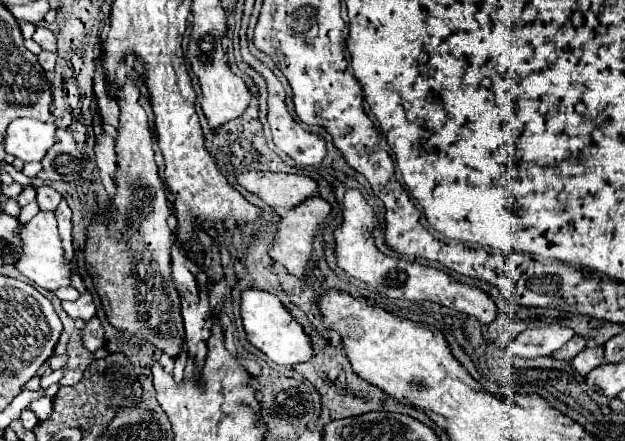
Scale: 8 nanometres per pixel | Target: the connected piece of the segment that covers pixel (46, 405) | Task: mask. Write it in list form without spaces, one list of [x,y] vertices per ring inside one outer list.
[[[44,396],[38,400],[31,402],[28,408],[37,415],[40,421],[44,421],[52,413],[52,406],[52,399]]]

